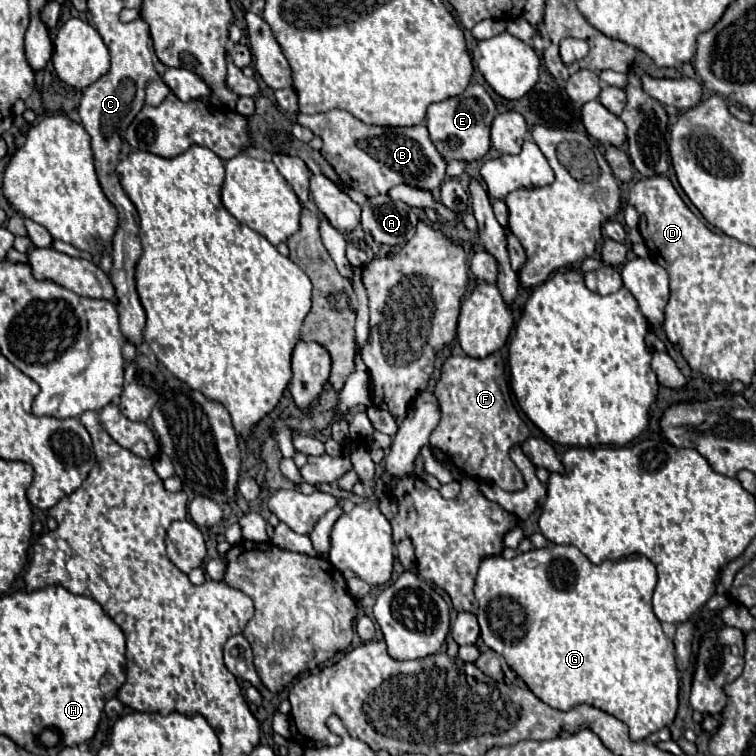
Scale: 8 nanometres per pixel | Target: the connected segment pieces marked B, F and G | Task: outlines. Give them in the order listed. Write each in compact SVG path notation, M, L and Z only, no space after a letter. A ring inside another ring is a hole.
M330 110L326 114L300 114L298 124L310 128L316 136L324 140L324 146L320 150L322 156L334 166L336 174L346 186L360 190L368 198L376 194L386 194L392 186L402 182L424 190L434 190L446 180L446 160L440 158L440 154L436 154L436 148L432 146L424 124L410 128L368 126L346 110Z
M496 354L486 358L450 356L442 366L434 394L438 396L442 418L430 436L430 444L440 448L468 476L492 482L506 492L522 490L526 486L524 476L508 452L510 446L522 444L530 430L510 398L502 358Z
M548 544L544 548L534 548L530 552L520 552L518 556L506 560L506 558L486 558L480 564L480 570L476 574L474 582L474 594L480 604L478 608L478 624L480 624L480 636L486 646L490 646L496 654L504 656L508 666L526 682L526 686L548 706L558 710L570 710L576 704L590 704L596 706L618 720L622 720L630 728L630 740L638 742L648 738L652 732L658 732L666 726L672 726L676 718L676 710L679 705L680 678L678 666L676 666L676 648L674 642L662 632L660 620L652 612L652 592L656 586L656 568L646 556L636 558L624 558L624 560L604 560L600 566L594 566L578 548L574 546L558 546Z

